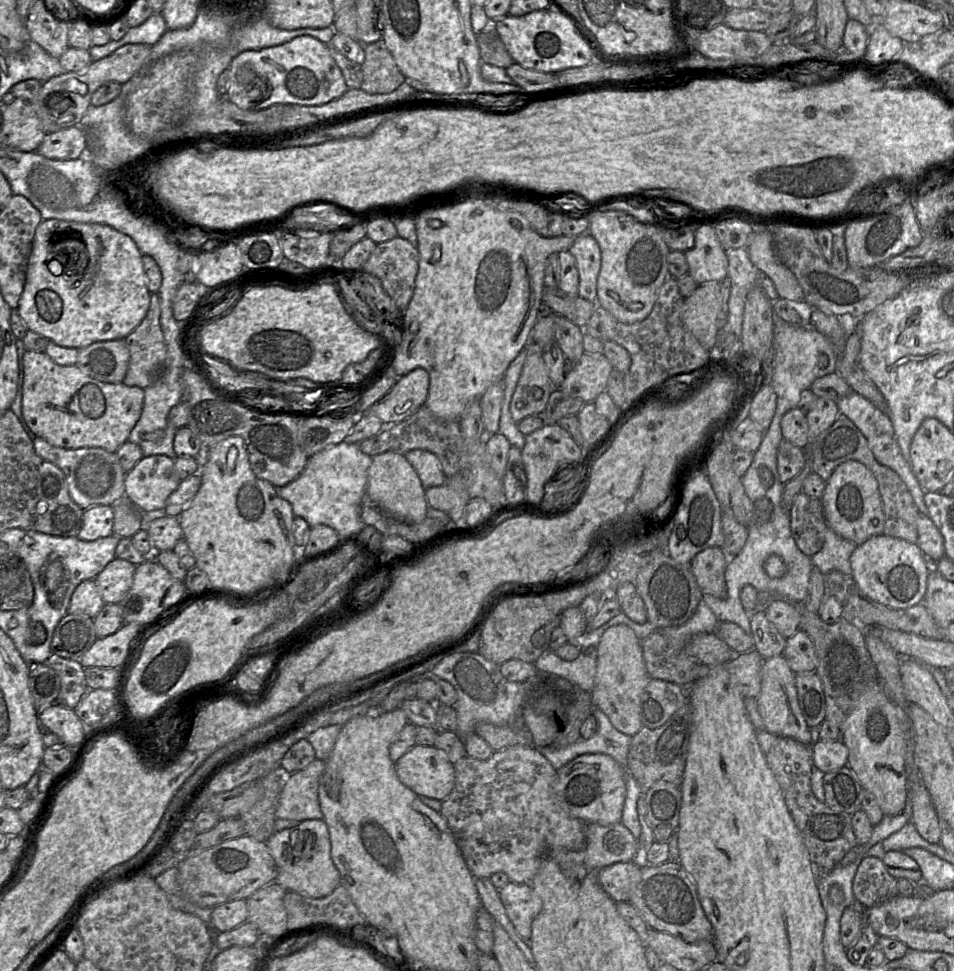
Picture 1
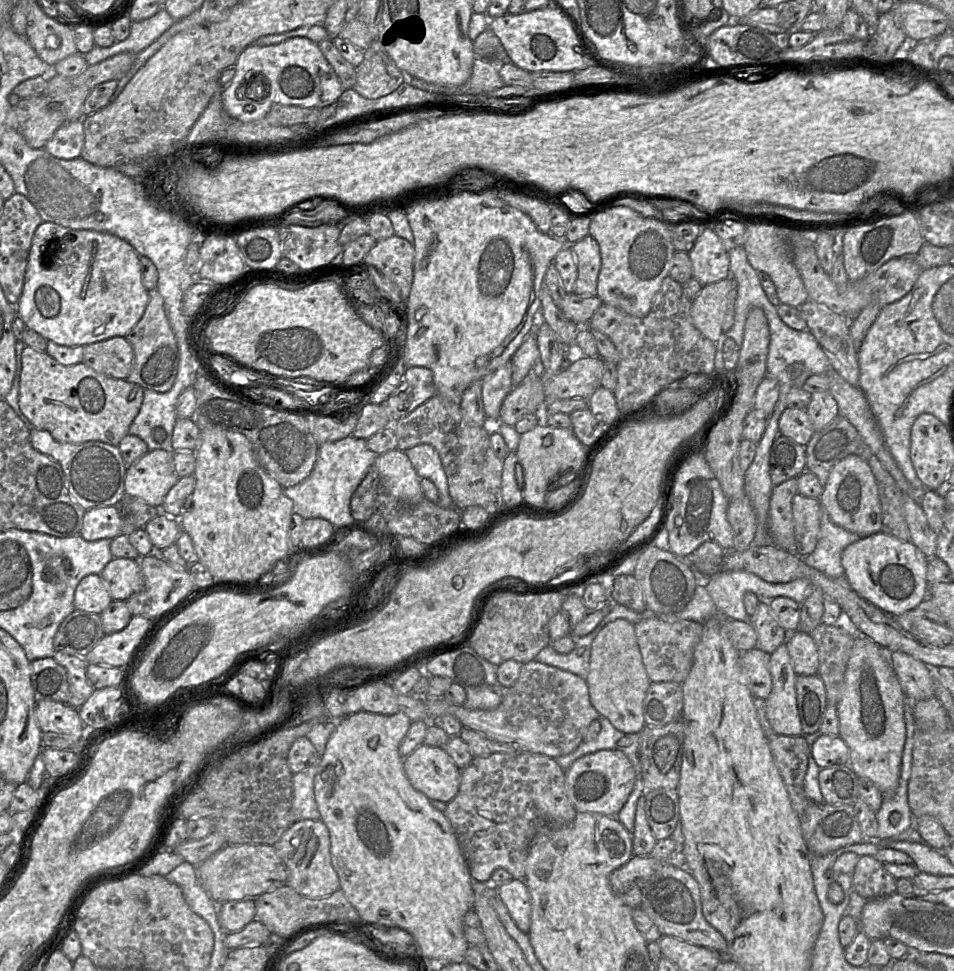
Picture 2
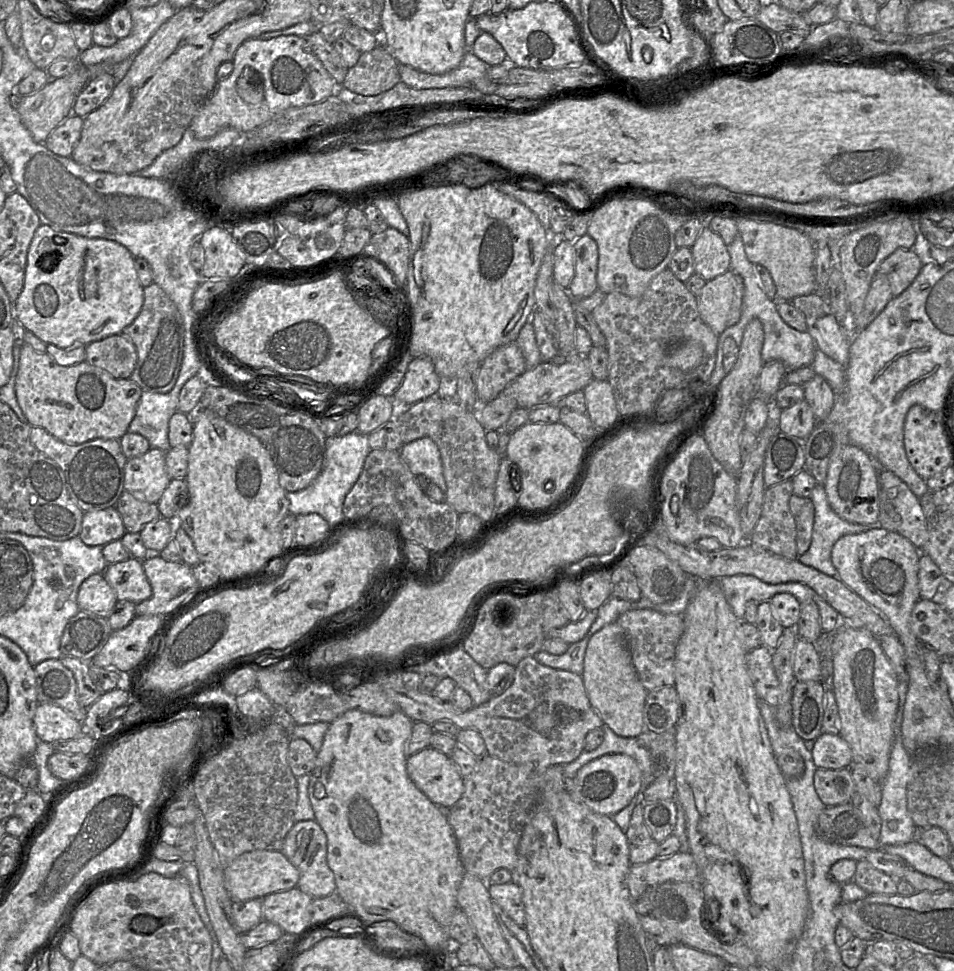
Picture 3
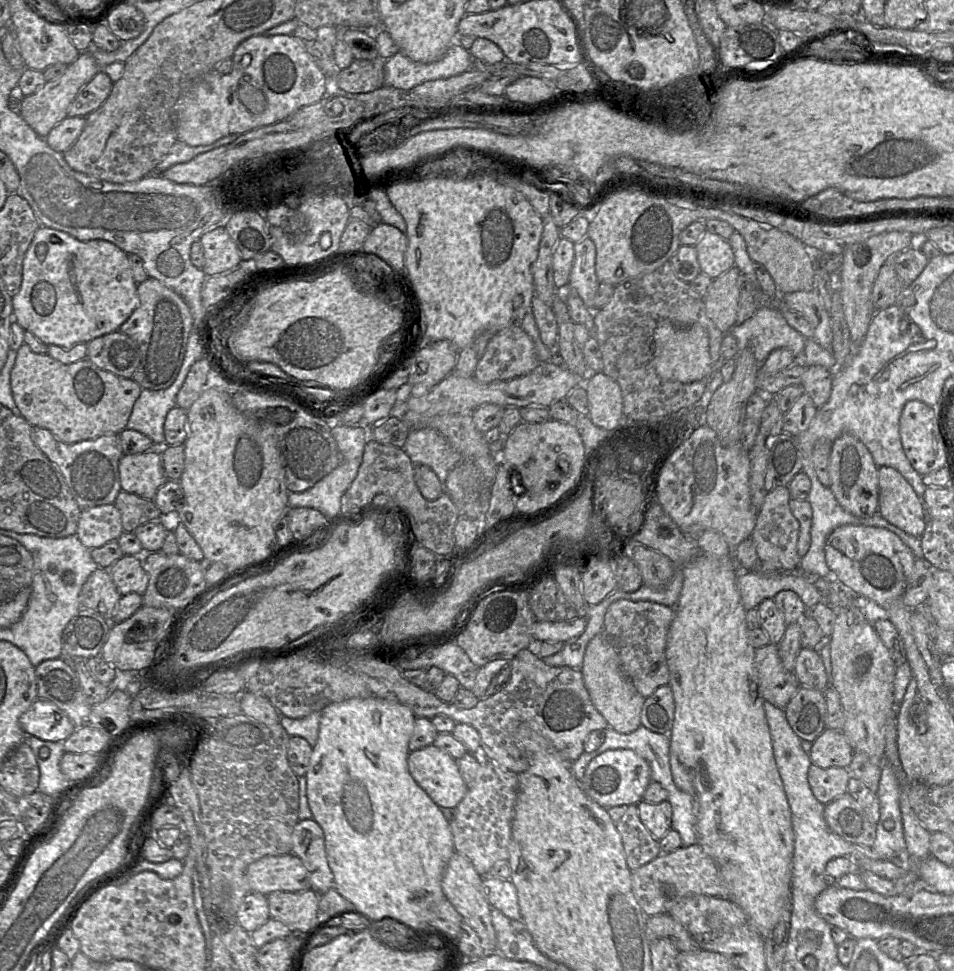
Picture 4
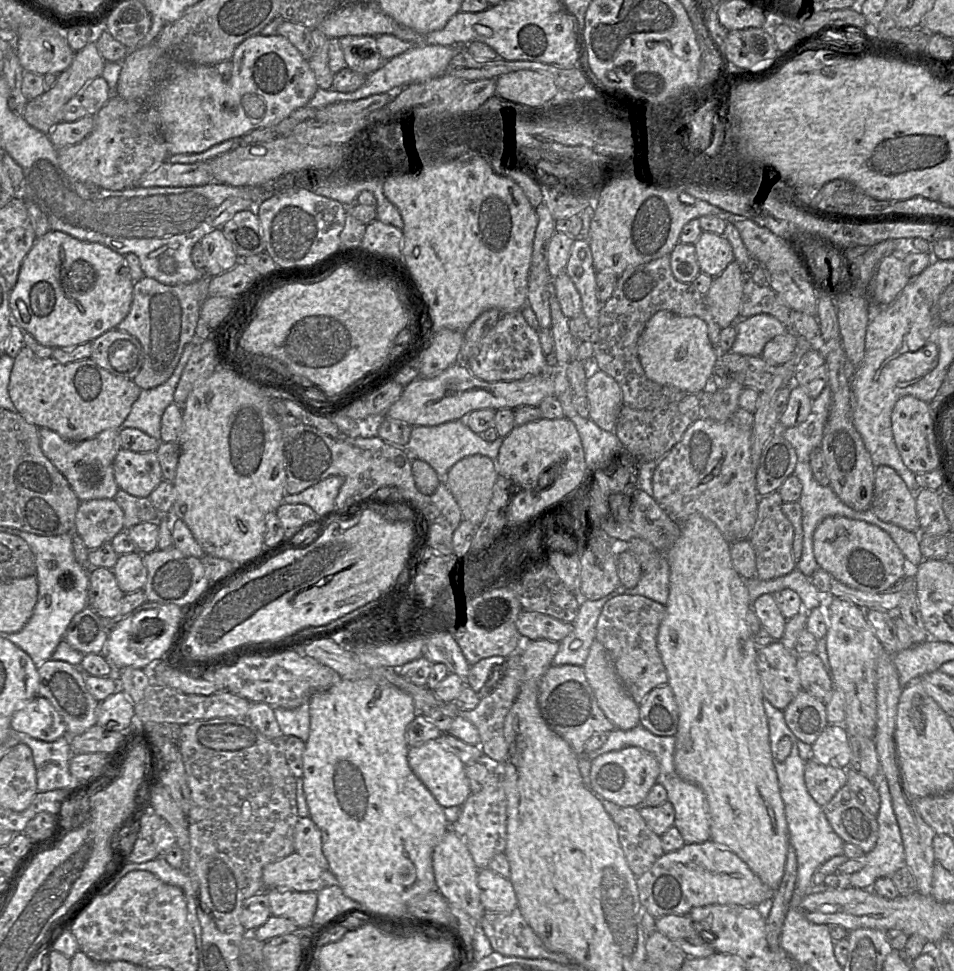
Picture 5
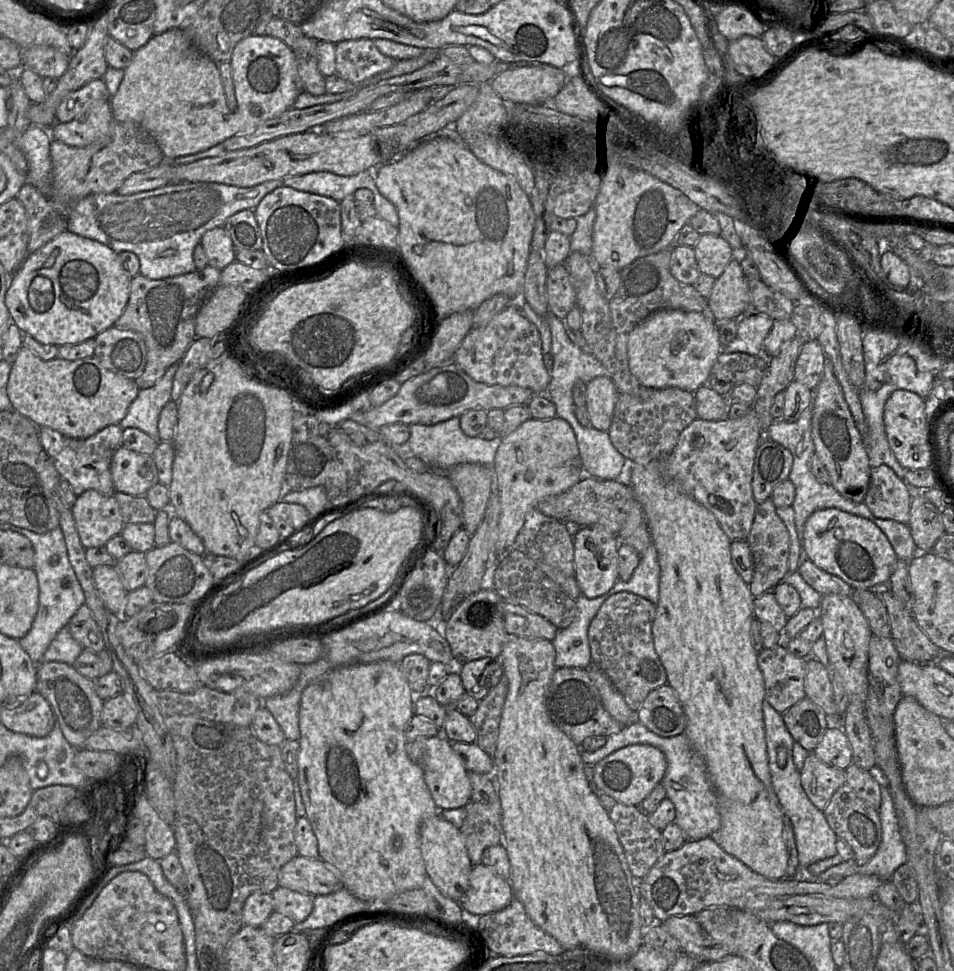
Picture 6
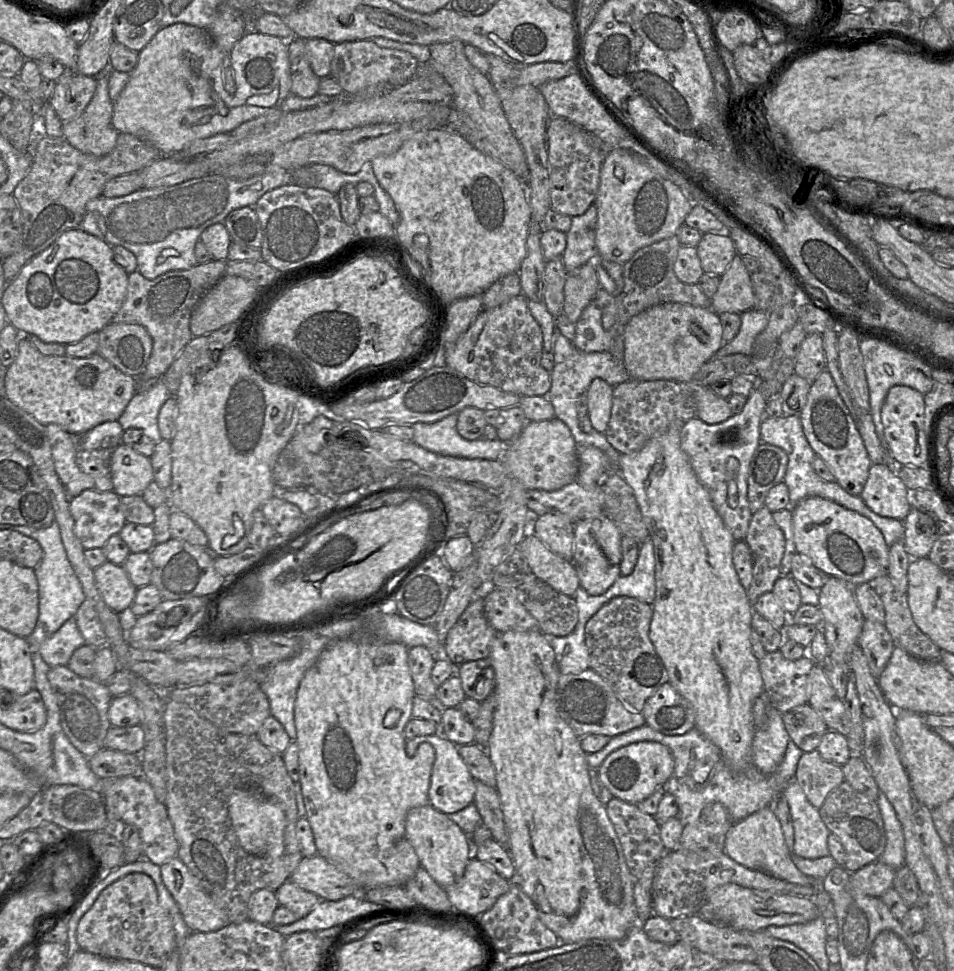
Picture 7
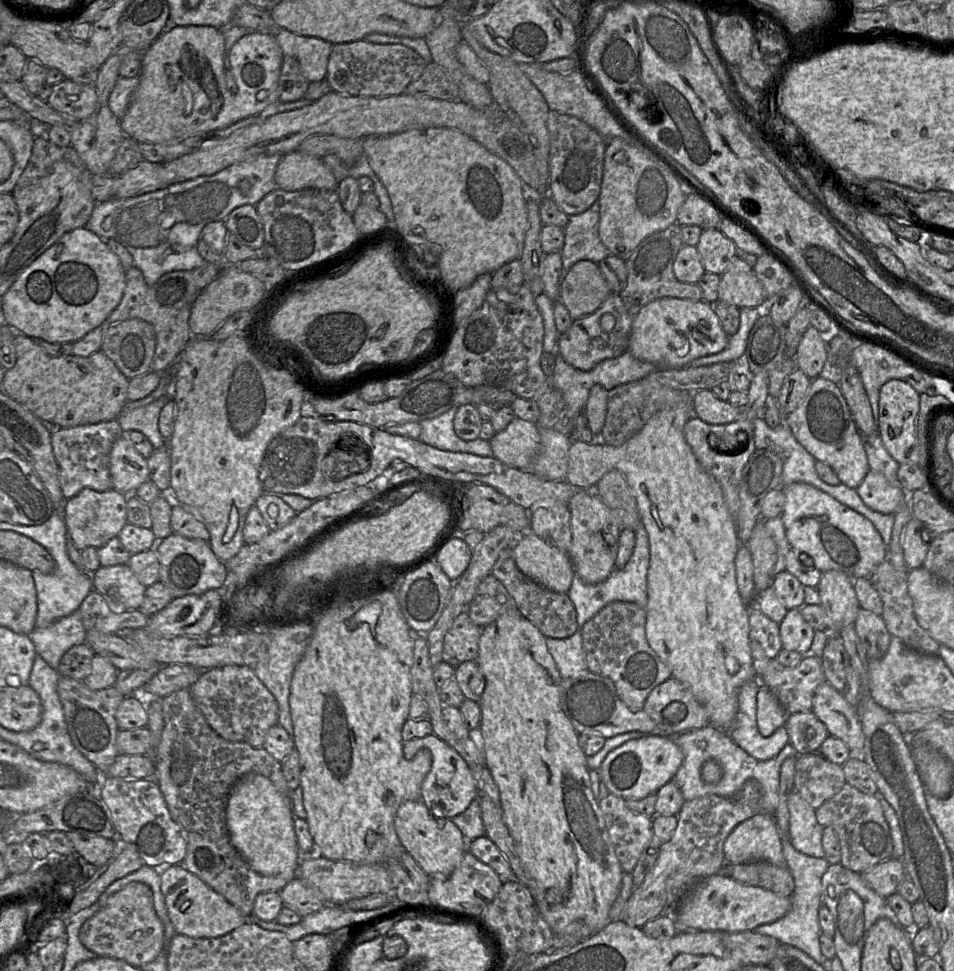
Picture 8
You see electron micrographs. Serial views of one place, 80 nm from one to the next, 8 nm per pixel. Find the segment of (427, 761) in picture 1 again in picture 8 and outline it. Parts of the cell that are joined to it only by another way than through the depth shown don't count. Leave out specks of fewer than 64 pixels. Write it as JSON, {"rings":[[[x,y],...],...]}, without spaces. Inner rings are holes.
{"rings":[[[433,733],[403,742],[403,756],[406,760],[411,760],[422,748],[427,748],[431,752],[432,761],[431,769],[421,784],[420,799],[433,816],[451,819],[464,812],[478,797],[477,782],[461,755]]]}

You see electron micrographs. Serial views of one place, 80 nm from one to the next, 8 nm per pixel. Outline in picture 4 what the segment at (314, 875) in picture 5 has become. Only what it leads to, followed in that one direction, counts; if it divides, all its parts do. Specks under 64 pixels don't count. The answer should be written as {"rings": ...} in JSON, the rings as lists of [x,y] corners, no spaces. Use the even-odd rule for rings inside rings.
{"rings":[[[293,853],[265,856],[246,870],[250,892],[268,895],[274,891],[298,892],[310,889],[309,872]]]}

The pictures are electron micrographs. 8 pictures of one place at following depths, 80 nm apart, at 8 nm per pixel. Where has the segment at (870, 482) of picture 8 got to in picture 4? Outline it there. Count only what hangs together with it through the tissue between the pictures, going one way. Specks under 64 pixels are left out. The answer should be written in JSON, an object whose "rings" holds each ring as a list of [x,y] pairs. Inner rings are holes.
{"rings":[[[879,467],[878,480],[878,513],[907,534],[921,538],[926,527],[926,509],[922,498],[892,467]]]}

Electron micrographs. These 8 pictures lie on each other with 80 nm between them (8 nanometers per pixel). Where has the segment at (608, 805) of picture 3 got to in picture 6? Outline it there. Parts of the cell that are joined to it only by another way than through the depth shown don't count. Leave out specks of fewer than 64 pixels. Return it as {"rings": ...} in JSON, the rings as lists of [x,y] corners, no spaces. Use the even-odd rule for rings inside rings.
{"rings":[[[632,744],[616,750],[595,765],[594,780],[598,788],[618,803],[640,806],[642,801],[661,783],[667,769],[664,753],[649,744]]]}

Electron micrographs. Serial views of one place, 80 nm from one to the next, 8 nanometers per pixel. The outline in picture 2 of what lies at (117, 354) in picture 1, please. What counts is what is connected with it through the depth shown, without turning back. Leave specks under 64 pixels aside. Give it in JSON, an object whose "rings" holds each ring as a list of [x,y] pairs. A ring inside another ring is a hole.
{"rings":[[[112,337],[83,347],[83,363],[115,379],[127,379],[133,362],[133,348],[125,337]]]}

